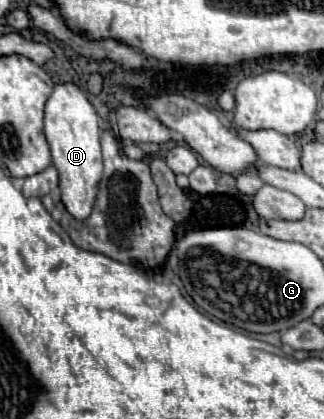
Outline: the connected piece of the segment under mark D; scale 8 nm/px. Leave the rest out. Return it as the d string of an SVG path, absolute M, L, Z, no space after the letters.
M57 84L45 104L45 138L53 154L53 166L59 172L61 204L75 220L85 220L91 214L103 162L99 144L99 116L87 96L75 84Z

